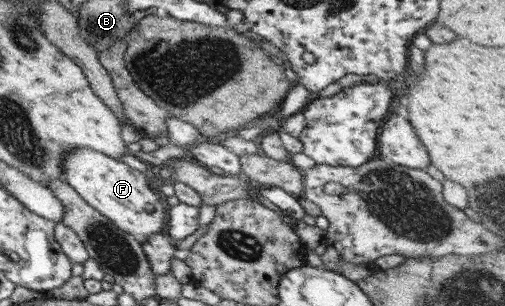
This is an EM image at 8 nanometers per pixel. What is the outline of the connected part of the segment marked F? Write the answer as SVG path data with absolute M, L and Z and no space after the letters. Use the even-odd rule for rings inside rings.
M75 149L62 160L62 169L67 184L78 192L87 204L98 210L103 217L127 234L143 242L152 234L161 232L168 222L165 197L155 189L153 181L137 169L129 167L119 159L93 149Z

